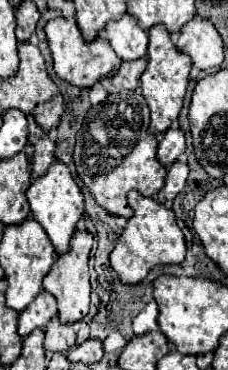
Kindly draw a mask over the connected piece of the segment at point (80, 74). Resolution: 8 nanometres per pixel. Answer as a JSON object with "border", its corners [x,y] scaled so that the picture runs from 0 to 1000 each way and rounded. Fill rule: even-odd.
{"border":[[[276,46],[224,51],[197,68],[197,89],[206,89],[224,154],[232,154],[232,186],[259,214],[346,241],[399,241],[417,224],[434,224],[434,214],[487,208],[522,192],[531,165],[513,159],[513,149],[496,149],[496,132],[478,127],[478,116],[461,116],[461,105],[443,100],[425,100],[408,116],[364,116],[355,84],[329,51],[276,51]]]}

